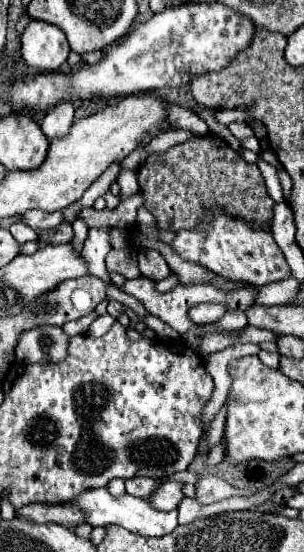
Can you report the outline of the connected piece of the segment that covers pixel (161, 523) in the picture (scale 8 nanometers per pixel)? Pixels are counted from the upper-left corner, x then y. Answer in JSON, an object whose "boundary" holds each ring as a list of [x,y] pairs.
{"boundary":[[[96,488],[96,490],[82,492],[72,502],[86,512],[86,522],[90,526],[118,524],[118,526],[124,526],[126,530],[134,532],[134,534],[140,534],[140,536],[166,536],[178,526],[178,512],[176,510],[160,512],[160,510],[152,508],[152,504],[148,500],[134,498],[134,496],[128,496],[128,494],[124,494],[122,498],[114,498],[106,488]]]}

